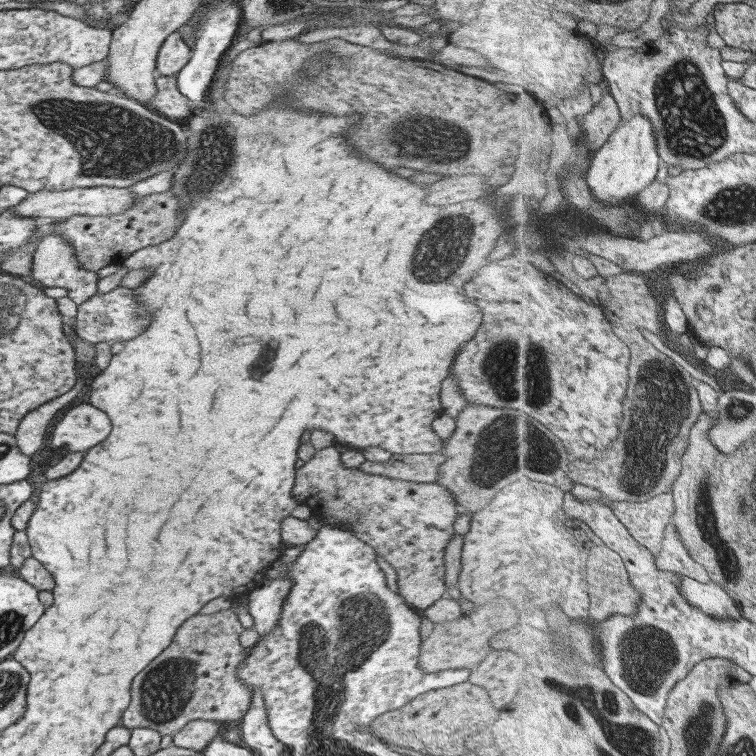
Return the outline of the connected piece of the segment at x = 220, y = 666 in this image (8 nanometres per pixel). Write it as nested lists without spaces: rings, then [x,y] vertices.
[[[248,594],[241,597],[233,597],[232,604],[227,610],[216,612],[215,614],[192,616],[188,622],[184,622],[178,627],[175,638],[172,639],[170,646],[144,668],[132,684],[132,702],[126,708],[122,715],[121,722],[124,727],[133,728],[151,728],[157,730],[162,736],[174,735],[184,725],[196,718],[208,720],[214,716],[214,721],[218,720],[240,720],[246,715],[250,703],[252,703],[251,689],[248,685],[242,683],[238,677],[238,666],[246,658],[249,649],[242,647],[238,641],[240,633],[245,629],[239,622],[235,607],[247,607]]]

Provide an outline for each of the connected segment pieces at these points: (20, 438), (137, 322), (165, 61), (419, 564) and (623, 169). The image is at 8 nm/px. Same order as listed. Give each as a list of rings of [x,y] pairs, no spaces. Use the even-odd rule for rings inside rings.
[[[76,377],[75,385],[66,394],[57,397],[40,408],[28,412],[21,419],[18,430],[15,432],[16,444],[24,456],[31,456],[42,446],[44,436],[50,433],[53,425],[53,418],[60,408],[64,408],[68,402],[72,402],[82,390],[88,381],[84,377]]]
[[[118,286],[116,289],[108,293],[97,293],[90,296],[86,302],[82,302],[77,306],[77,316],[73,319],[76,326],[76,332],[80,338],[84,338],[86,342],[107,342],[109,344],[120,341],[129,341],[138,336],[138,332],[142,332],[148,324],[148,316],[152,316],[152,312],[146,312],[140,302],[138,296],[134,296],[135,289]]]
[[[174,32],[162,43],[155,68],[162,76],[170,76],[187,66],[190,58],[190,47],[184,43],[178,32]]]
[[[334,446],[316,450],[314,456],[297,469],[293,489],[295,500],[307,505],[317,520],[352,531],[359,540],[384,556],[397,572],[398,591],[405,601],[415,609],[428,609],[447,593],[444,554],[450,538],[456,533],[454,520],[460,509],[455,497],[440,484],[394,480],[365,474],[359,468],[344,468],[340,457],[342,454]]]
[[[636,115],[632,119],[624,119],[603,148],[595,153],[587,180],[600,201],[626,203],[638,199],[642,191],[646,191],[646,187],[656,181],[662,159],[658,154],[656,126],[652,119],[646,115]]]

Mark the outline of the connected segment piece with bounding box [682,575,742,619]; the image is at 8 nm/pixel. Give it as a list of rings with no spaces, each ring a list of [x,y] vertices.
[[[682,575],[682,589],[686,598],[702,611],[720,619],[740,619],[741,605],[718,582],[700,582],[690,576]]]

